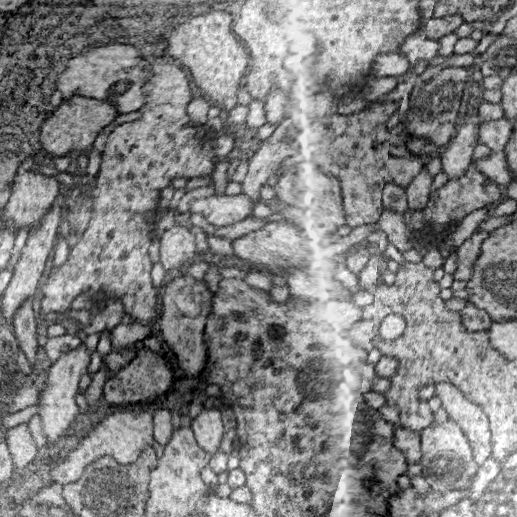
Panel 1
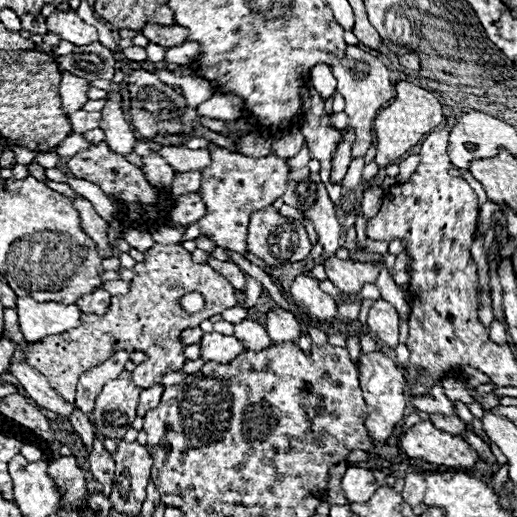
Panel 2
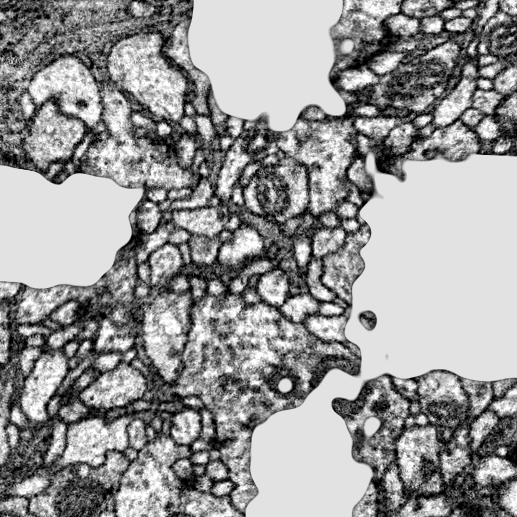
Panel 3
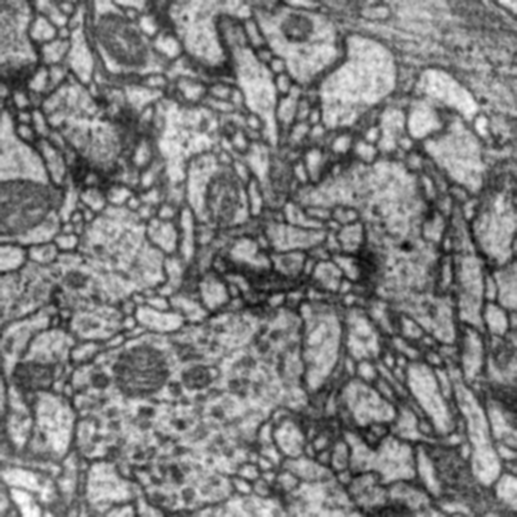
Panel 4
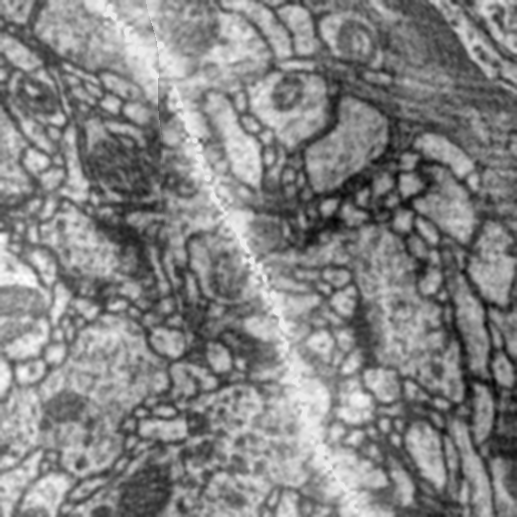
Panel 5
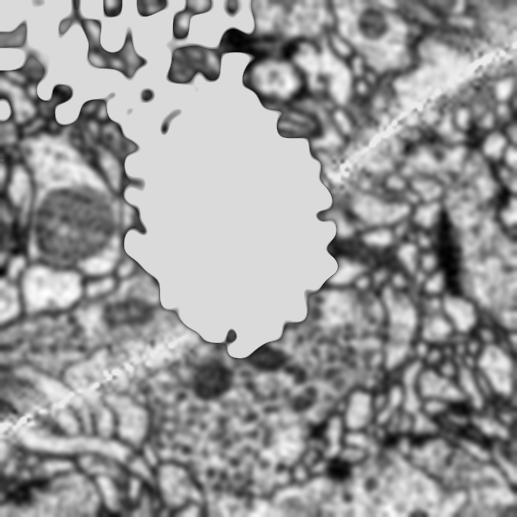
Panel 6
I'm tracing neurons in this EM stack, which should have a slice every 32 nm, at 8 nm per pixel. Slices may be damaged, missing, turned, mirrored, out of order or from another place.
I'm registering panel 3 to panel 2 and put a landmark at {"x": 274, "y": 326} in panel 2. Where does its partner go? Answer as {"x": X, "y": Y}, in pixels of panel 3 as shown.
{"x": 279, "y": 293}

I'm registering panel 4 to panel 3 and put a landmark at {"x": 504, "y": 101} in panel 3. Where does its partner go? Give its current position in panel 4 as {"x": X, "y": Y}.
{"x": 37, "y": 48}

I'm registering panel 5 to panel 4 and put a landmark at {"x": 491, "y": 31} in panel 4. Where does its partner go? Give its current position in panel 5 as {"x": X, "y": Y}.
{"x": 493, "y": 102}

